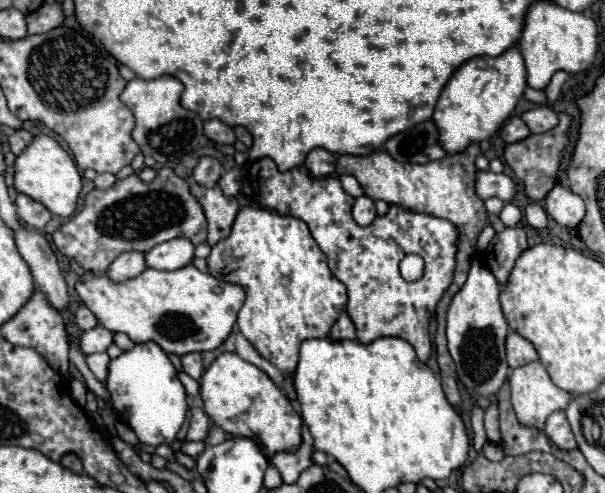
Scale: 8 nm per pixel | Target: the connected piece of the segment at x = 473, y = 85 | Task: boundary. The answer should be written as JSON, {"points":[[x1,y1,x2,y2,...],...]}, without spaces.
{"points":[[510,48,498,58,482,56,462,64,444,86,432,116,438,128,438,142,446,154,460,154,468,144,492,138,510,118,524,88,524,60,518,48]]}

